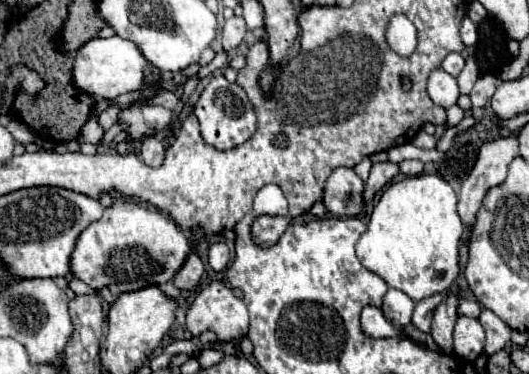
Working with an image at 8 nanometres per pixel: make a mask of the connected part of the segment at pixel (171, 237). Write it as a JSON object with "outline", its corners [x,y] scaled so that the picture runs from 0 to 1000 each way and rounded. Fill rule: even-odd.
{"outline":[[[221,527],[195,580],[172,596],[146,639],[134,682],[134,725],[176,773],[206,767],[214,789],[259,778],[278,762],[316,757],[361,676],[357,628],[293,553],[274,553]]]}

